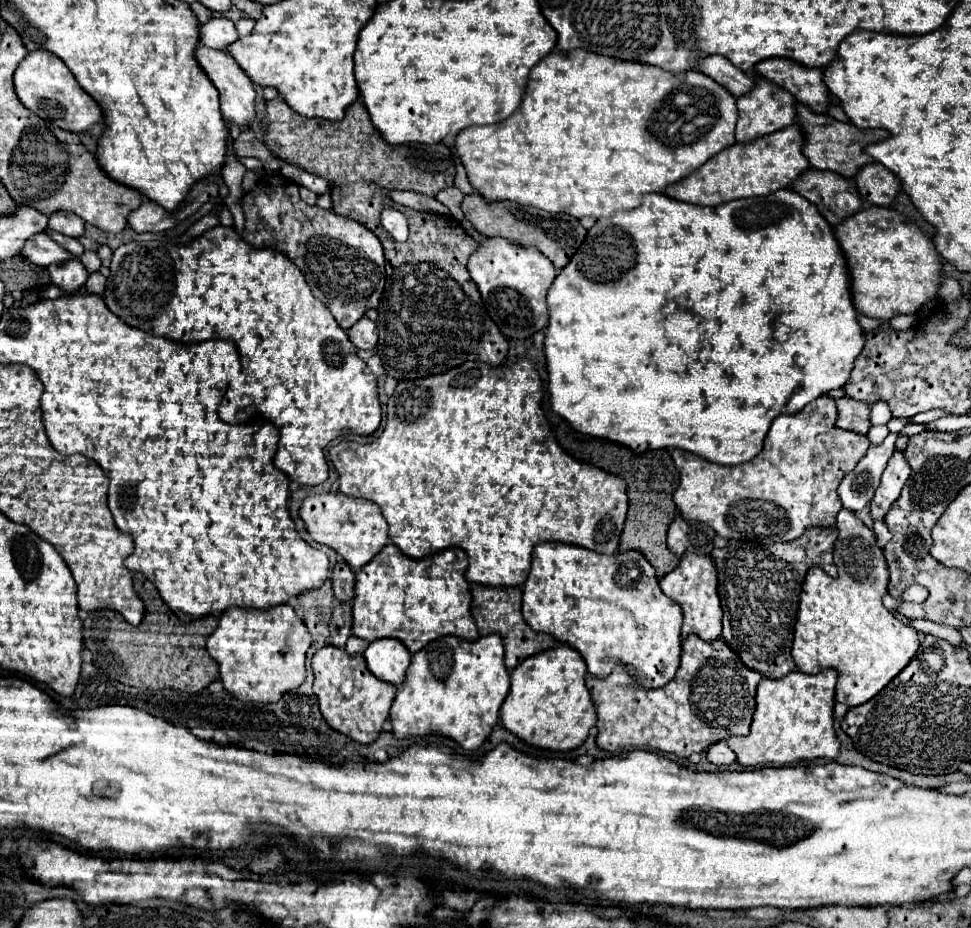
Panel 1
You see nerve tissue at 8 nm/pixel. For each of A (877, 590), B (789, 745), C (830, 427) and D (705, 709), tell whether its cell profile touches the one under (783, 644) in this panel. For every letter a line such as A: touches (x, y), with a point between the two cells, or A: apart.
A: touches (801, 590)
B: touches (780, 676)
C: touches (781, 542)
D: touches (740, 659)

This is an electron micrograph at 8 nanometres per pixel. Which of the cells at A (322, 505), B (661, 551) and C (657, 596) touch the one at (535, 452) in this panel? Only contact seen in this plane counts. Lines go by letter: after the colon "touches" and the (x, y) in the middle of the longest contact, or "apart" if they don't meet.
A: touches (376, 504)
B: touches (607, 471)
C: touches (564, 542)

